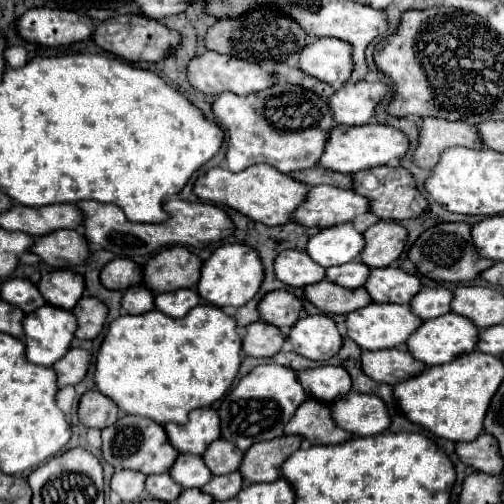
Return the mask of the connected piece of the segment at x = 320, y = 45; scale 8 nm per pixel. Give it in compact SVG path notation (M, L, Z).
M335 37L315 39L301 51L297 67L301 67L311 77L339 87L347 83L355 69L353 45L349 45L347 41L337 41Z

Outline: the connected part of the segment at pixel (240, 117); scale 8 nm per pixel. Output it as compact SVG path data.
M277 83L271 89L249 95L221 93L213 103L213 113L229 131L227 163L231 171L243 171L257 163L273 165L281 173L311 169L319 163L325 141L335 127L329 99L289 83Z

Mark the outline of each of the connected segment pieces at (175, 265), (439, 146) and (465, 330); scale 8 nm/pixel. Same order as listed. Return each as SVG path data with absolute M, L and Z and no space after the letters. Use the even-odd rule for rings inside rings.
M169 247L159 251L143 267L143 285L157 293L195 289L199 281L201 259L185 247Z
M435 117L423 119L419 147L413 153L415 163L419 167L433 169L441 159L441 153L449 147L483 149L481 137L477 137L477 127L457 121L435 119Z
M447 313L447 315L441 315L437 319L429 319L425 321L407 341L407 349L413 357L417 357L417 361L425 363L425 365L441 365L441 363L449 363L453 359L457 359L459 355L463 353L469 353L475 349L475 343L477 343L477 333L479 329L467 321L465 317L461 315L455 315L455 313Z

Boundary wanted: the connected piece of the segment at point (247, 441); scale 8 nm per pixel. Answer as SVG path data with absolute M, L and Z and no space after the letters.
M257 365L253 371L249 371L245 377L239 379L237 387L233 387L221 401L219 407L219 419L221 419L221 439L225 441L233 441L233 445L237 445L241 451L247 451L253 443L259 441L269 441L275 437L283 435L283 427L287 425L287 421L291 419L293 411L307 399L307 393L303 391L301 385L297 385L297 373L289 367L281 367L281 365Z

